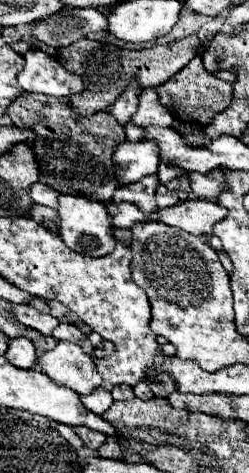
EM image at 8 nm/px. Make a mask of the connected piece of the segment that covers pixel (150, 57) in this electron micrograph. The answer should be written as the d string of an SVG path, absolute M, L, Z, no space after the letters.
M189 35L171 45L155 45L151 49L141 49L141 51L129 51L129 49L121 49L115 45L107 45L107 43L99 43L99 41L91 41L91 39L83 37L83 39L75 41L73 45L59 49L57 59L65 69L69 69L71 73L75 73L87 81L87 91L83 91L75 97L69 97L69 101L73 103L73 109L87 117L91 113L103 111L109 105L113 105L115 97L119 97L127 89L127 81L135 75L139 77L139 83L143 85L143 89L161 85L163 81L167 81L169 77L179 73L195 55L199 55L197 51L201 47L205 47L205 45L201 43L201 39L197 35Z

